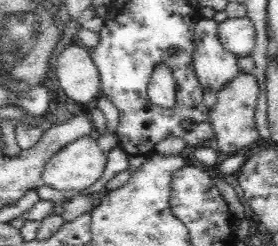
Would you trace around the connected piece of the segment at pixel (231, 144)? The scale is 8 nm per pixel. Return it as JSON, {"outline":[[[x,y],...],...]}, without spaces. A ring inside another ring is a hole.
{"outline":[[[240,73],[225,88],[218,92],[215,105],[209,109],[210,123],[215,133],[214,147],[216,152],[235,154],[240,149],[249,148],[260,136],[255,128],[255,105],[259,96],[259,86],[255,76]]]}

